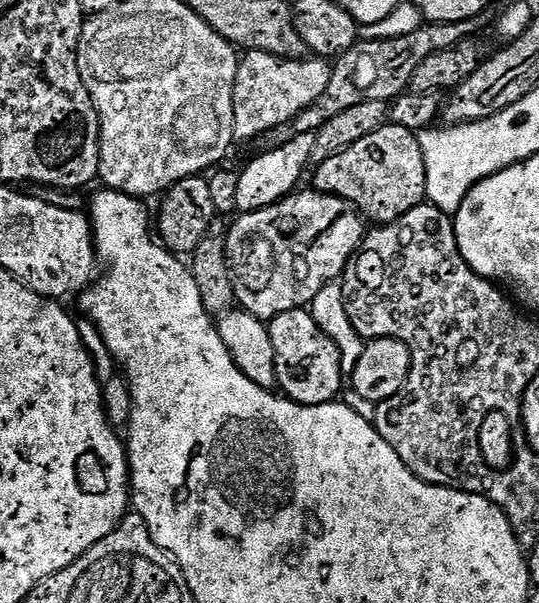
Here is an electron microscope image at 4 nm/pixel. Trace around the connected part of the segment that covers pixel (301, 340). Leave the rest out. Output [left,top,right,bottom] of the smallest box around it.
[268,308,341,405]

